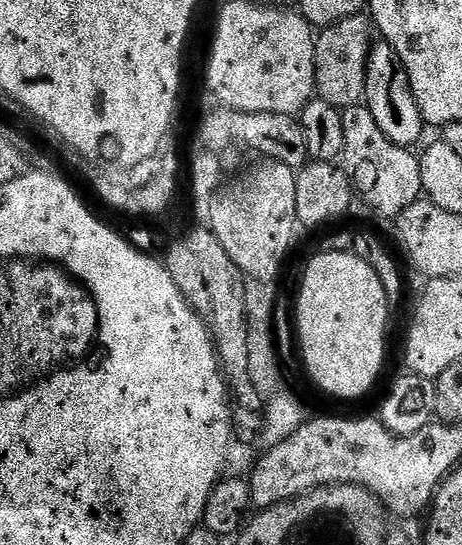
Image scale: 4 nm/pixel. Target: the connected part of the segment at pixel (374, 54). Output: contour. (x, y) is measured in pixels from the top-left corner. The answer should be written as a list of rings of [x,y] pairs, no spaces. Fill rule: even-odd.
[[[382,41],[372,46],[367,62],[365,106],[373,113],[377,125],[381,125],[381,133],[385,133],[385,137],[389,137],[389,141],[393,141],[398,147],[414,148],[414,143],[422,137],[425,130],[423,115],[419,112],[419,106],[413,97],[405,65],[399,60],[394,49]]]

